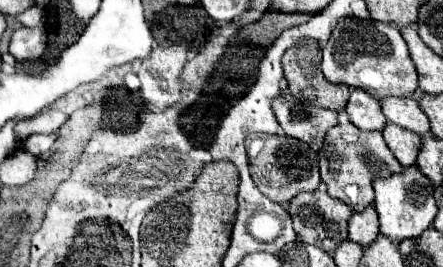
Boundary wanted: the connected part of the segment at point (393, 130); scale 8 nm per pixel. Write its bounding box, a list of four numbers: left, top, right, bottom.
[382,123,420,165]

